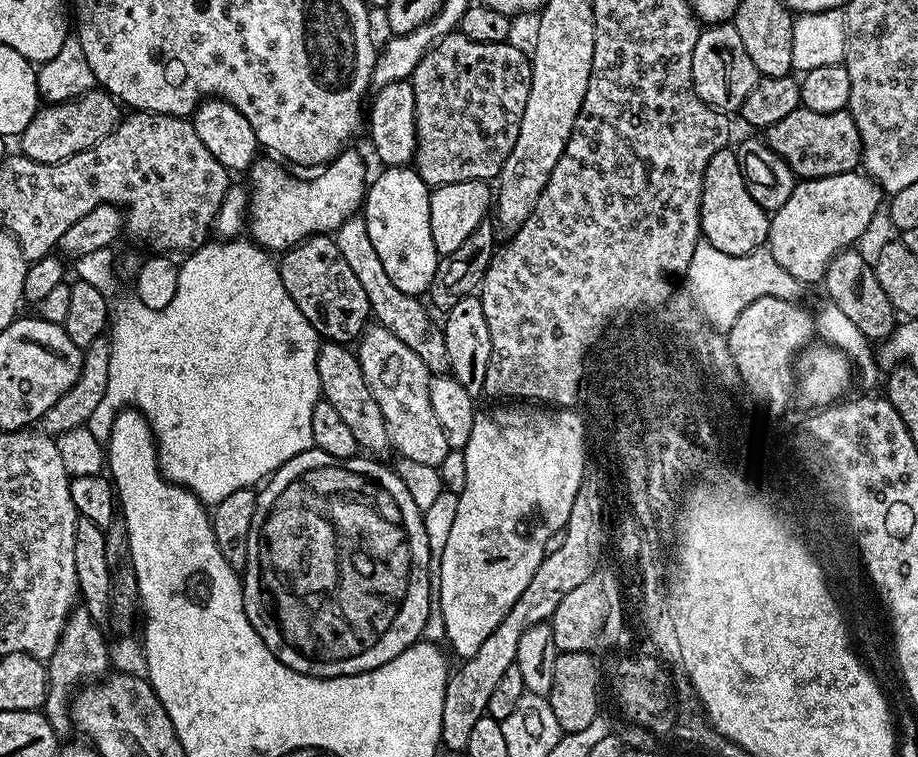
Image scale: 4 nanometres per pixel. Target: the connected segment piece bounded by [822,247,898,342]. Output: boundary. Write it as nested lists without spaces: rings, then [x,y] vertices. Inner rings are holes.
[[[855,247],[843,249],[828,263],[822,288],[828,291],[827,299],[831,304],[838,306],[838,310],[842,310],[842,314],[846,314],[846,318],[850,318],[850,322],[862,330],[868,341],[884,342],[896,331],[898,313],[878,282],[875,267],[869,261],[867,264],[863,254],[856,251]]]

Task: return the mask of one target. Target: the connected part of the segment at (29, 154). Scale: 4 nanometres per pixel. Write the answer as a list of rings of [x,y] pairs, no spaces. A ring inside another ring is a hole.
[[[93,90],[75,100],[64,100],[61,104],[49,103],[34,114],[30,126],[20,133],[19,155],[43,164],[66,162],[74,158],[74,154],[82,154],[95,144],[102,143],[117,128],[121,119],[121,105],[115,96],[103,90]]]

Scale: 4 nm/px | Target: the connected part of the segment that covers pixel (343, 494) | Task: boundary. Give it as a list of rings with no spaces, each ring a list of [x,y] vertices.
[[[311,447],[308,451],[298,454],[295,460],[286,462],[282,467],[277,470],[277,472],[272,473],[270,479],[259,489],[258,495],[256,497],[256,509],[254,510],[254,518],[250,522],[250,547],[248,547],[248,555],[250,557],[250,570],[254,572],[254,596],[252,594],[245,595],[244,597],[244,613],[246,618],[254,626],[254,630],[262,638],[262,642],[266,642],[266,646],[271,650],[271,652],[280,659],[283,664],[290,666],[294,670],[303,672],[309,676],[323,676],[325,678],[329,676],[353,676],[359,672],[369,672],[374,670],[378,666],[382,666],[381,660],[372,660],[372,651],[378,646],[378,638],[382,638],[382,634],[386,634],[386,630],[390,630],[390,622],[394,622],[394,614],[398,614],[400,609],[400,603],[402,598],[406,594],[406,588],[408,586],[408,576],[414,571],[412,567],[412,557],[408,553],[408,543],[406,542],[406,534],[402,530],[400,525],[400,515],[398,514],[398,506],[394,506],[394,501],[392,496],[397,496],[399,498],[408,497],[409,494],[413,492],[410,484],[407,484],[402,477],[396,472],[391,472],[384,464],[379,464],[379,459],[369,458],[364,454],[357,454],[351,456],[350,458],[334,458],[330,454],[326,454],[321,448]]]

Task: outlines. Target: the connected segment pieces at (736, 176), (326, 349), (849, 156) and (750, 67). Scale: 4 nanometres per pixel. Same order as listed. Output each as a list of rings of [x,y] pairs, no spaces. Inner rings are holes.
[[[731,147],[718,150],[718,154],[714,154],[714,158],[710,158],[708,163],[700,198],[700,231],[703,239],[710,246],[714,246],[714,250],[722,250],[722,254],[745,256],[751,252],[761,251],[767,245],[769,219],[769,213],[765,212],[762,206],[758,206],[754,198],[750,198],[750,190],[746,190],[746,182],[735,151]]]
[[[321,343],[316,369],[322,399],[338,410],[338,415],[345,420],[346,427],[354,434],[354,442],[358,442],[360,449],[368,454],[389,451],[392,439],[388,437],[386,422],[374,402],[374,396],[370,394],[370,386],[366,386],[366,378],[355,351],[346,344]]]
[[[798,107],[794,114],[786,114],[782,122],[766,129],[766,142],[787,162],[796,177],[805,180],[854,172],[862,164],[862,142],[858,126],[847,110],[817,114],[815,110]]]
[[[725,22],[705,27],[701,31],[692,55],[692,81],[702,102],[725,114],[735,113],[746,102],[746,94],[754,90],[761,79],[760,71],[750,62],[746,45],[738,35],[735,23]]]

